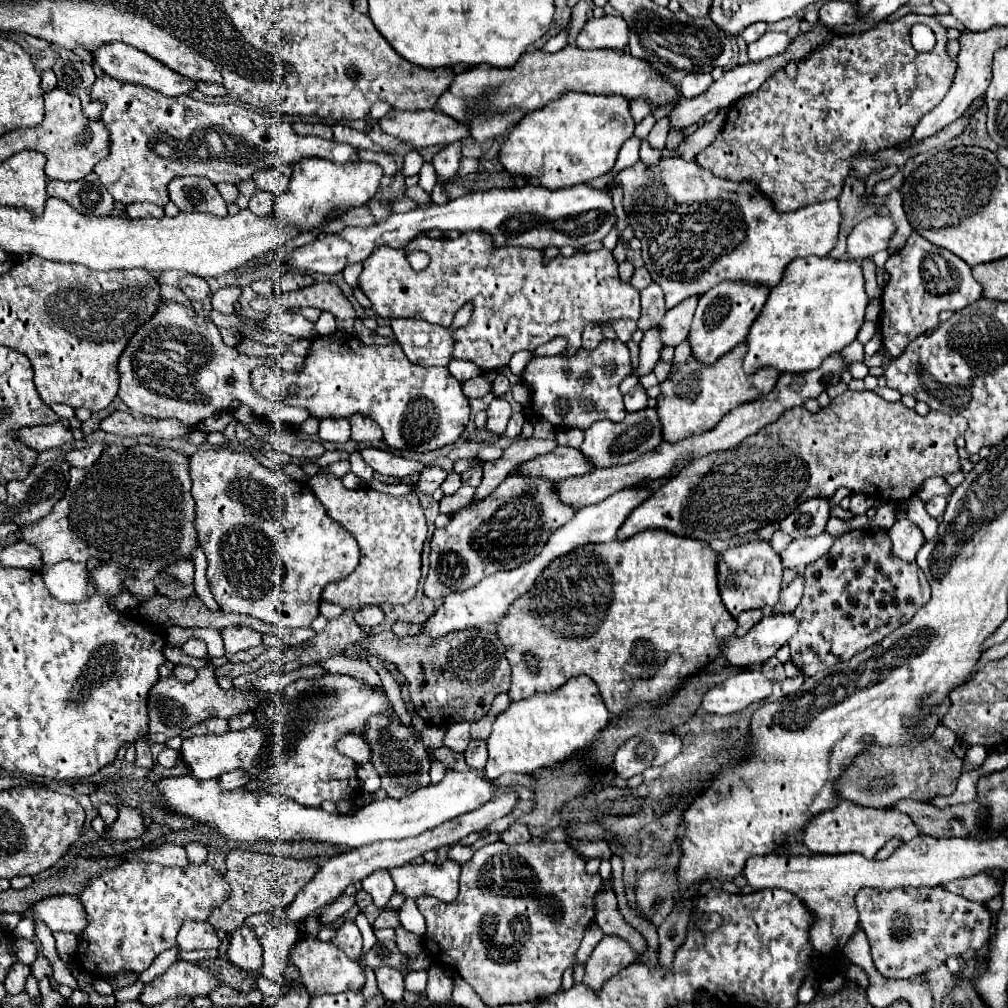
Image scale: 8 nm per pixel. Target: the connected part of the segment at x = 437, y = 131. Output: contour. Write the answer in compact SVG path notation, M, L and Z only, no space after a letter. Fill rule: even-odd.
M390 110L384 118L378 120L382 132L400 138L402 142L424 148L424 146L446 146L454 140L464 140L468 128L452 120L450 116L438 110L420 110L420 112L398 112Z

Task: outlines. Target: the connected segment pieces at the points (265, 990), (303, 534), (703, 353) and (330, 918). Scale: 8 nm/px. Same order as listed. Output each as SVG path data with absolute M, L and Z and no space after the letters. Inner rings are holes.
M260 976L260 978L256 980L256 988L258 988L264 996L278 996L278 994L282 994L280 986L276 986L274 982L270 982L270 980L264 978L264 976Z
M200 450L200 452L190 456L190 478L192 478L192 496L194 496L194 502L196 502L196 532L198 532L200 546L206 554L206 560L208 560L206 578L208 578L208 586L210 586L218 606L224 612L250 614L254 618L260 618L264 622L272 622L272 624L284 626L284 628L308 628L312 624L312 620L318 616L322 590L328 584L332 584L336 580L342 580L344 576L350 576L350 572L354 572L354 568L360 562L360 548L358 548L354 536L346 536L344 528L336 520L330 518L330 514L322 506L322 502L314 496L314 492L310 490L308 484L294 482L288 476L284 476L282 472L272 472L272 470L264 468L250 452Z
M722 282L710 288L706 292L696 308L694 322L688 334L688 340L692 344L692 354L700 358L702 362L714 362L722 354L730 352L736 344L746 340L746 332L750 330L750 324L756 320L758 312L762 310L762 304L766 302L766 296L770 294L770 286L756 286L756 284L742 284L742 282Z
M341 895L336 901L327 906L319 916L323 924L329 924L345 914L351 907L356 904L356 896Z

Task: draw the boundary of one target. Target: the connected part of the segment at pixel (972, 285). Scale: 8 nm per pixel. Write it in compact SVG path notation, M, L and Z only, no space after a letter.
M912 232L900 252L888 258L884 268L890 274L890 282L882 294L880 328L882 344L892 358L900 356L914 338L932 330L942 310L956 312L982 298L982 286L974 280L970 266L950 250L930 244L916 232Z

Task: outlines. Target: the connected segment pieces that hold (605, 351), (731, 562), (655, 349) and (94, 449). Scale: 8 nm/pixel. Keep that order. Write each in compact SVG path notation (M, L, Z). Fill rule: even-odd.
M602 340L594 350L580 348L576 354L536 356L522 372L522 382L532 392L534 410L556 428L586 430L598 420L620 422L626 416L618 384L632 372L630 352L624 342Z
M750 542L746 546L738 546L726 550L720 556L718 564L718 584L724 606L736 618L744 610L772 610L780 596L780 582L782 582L782 562L780 556L772 550L768 542Z
M654 326L654 328L650 328L650 330L644 332L644 338L640 342L640 366L638 366L640 376L652 372L656 360L660 358L662 346L664 344L662 344L662 340L658 336L658 326Z
M94 442L94 444L90 444L90 446L82 448L82 450L72 450L72 452L68 452L68 454L66 454L66 462L68 462L70 466L76 466L76 468L88 468L90 464L94 464L94 462L100 458L102 450L104 450L104 444Z

